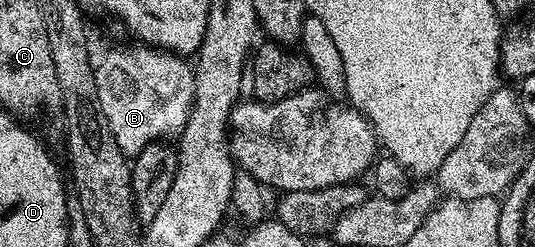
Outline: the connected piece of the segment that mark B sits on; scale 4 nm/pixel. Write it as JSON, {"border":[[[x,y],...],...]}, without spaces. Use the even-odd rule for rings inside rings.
{"border":[[[94,41],[90,43],[90,64],[94,70],[97,110],[108,124],[110,136],[127,157],[139,155],[149,143],[169,140],[184,129],[194,100],[194,68],[183,56],[149,45],[138,45],[135,51],[125,51],[122,47],[109,47]]]}

